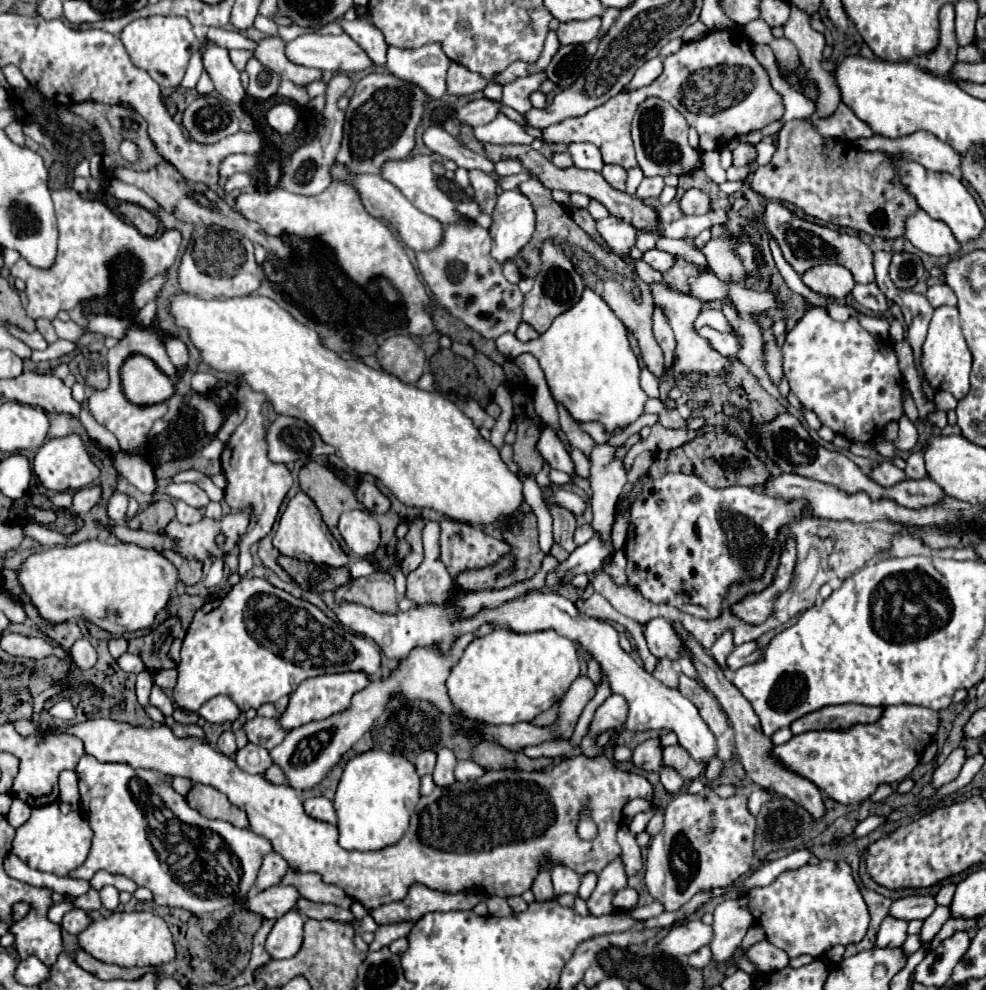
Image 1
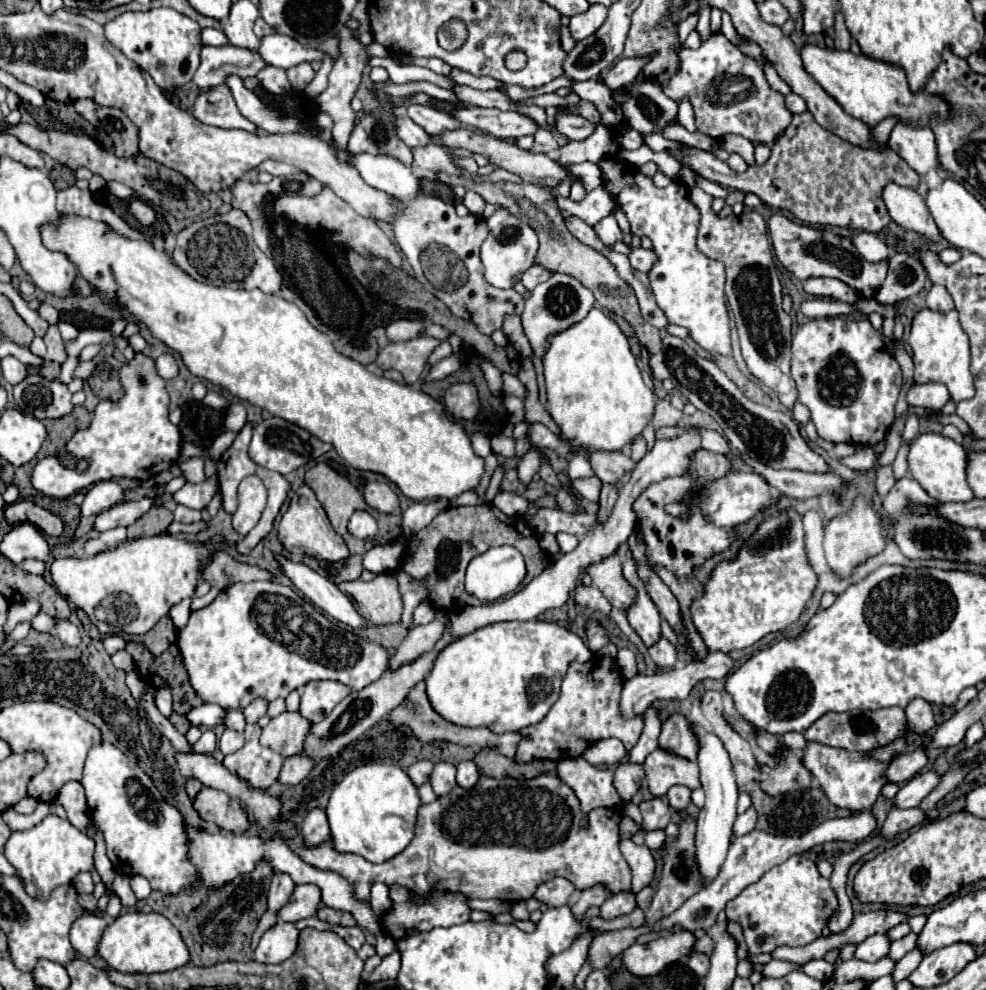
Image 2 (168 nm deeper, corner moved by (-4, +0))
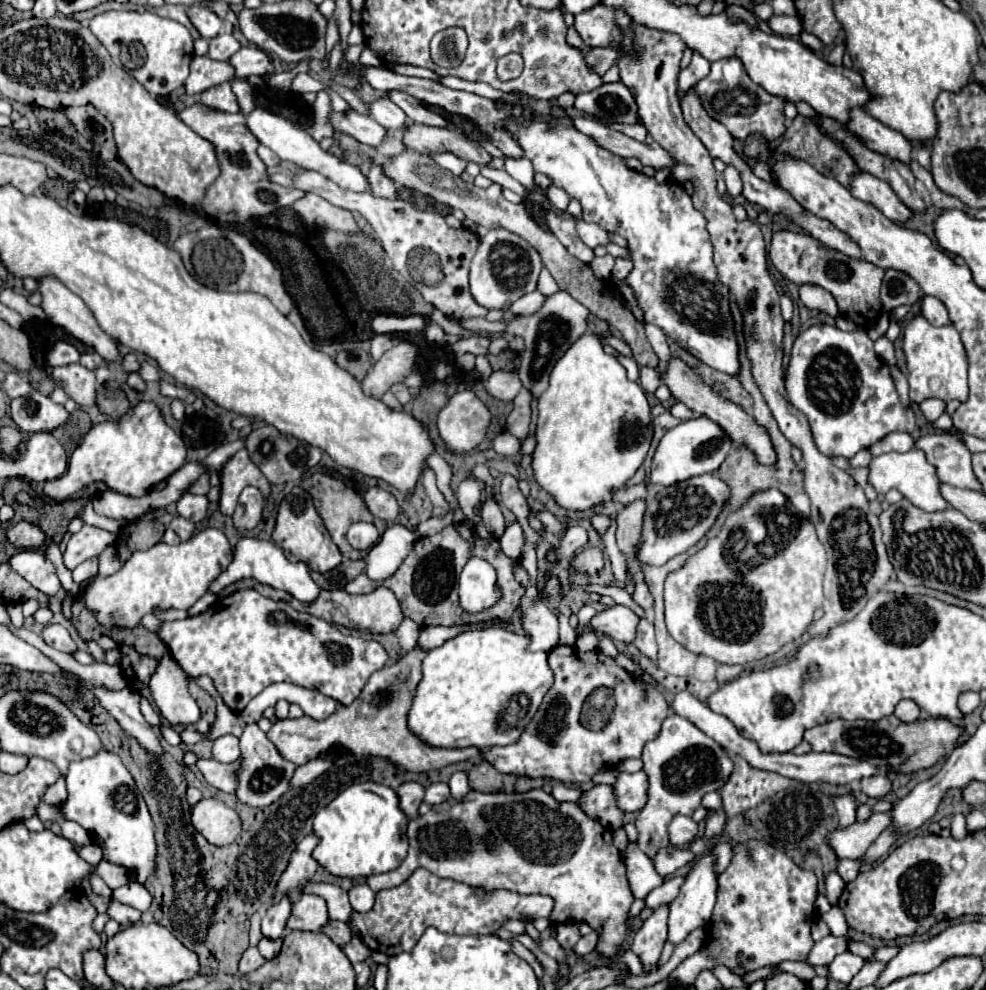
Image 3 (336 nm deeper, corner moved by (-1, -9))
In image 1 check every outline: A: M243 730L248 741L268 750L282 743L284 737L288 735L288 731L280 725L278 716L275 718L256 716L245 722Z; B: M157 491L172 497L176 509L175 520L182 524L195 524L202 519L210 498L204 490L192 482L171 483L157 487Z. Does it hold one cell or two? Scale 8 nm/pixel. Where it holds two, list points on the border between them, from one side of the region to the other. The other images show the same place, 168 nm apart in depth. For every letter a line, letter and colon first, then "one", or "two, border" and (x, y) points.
A: one
B: two, border (174, 502), (181, 500), (203, 510)

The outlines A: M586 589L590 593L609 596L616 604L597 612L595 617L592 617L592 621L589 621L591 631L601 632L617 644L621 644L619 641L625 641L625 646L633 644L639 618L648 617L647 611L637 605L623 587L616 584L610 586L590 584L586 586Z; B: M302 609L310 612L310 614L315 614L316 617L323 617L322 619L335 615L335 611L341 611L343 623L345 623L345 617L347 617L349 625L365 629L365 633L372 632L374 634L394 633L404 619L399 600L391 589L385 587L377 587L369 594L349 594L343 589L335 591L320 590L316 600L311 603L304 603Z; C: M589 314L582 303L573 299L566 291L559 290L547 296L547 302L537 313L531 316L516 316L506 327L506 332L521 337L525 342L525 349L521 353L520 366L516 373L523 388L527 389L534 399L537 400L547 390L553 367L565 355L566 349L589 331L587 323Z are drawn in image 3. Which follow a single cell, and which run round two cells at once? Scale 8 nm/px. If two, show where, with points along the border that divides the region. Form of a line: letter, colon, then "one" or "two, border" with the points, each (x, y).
A: two, border (616, 605), (622, 604), (640, 617)
B: one
C: one

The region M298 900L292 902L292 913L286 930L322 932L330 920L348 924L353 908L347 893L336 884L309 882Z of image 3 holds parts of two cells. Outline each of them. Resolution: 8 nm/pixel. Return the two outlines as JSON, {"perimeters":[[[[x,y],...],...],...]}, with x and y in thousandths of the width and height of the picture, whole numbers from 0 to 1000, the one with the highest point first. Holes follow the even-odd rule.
{"perimeters":[[[[313,891],[307,897],[308,902],[324,904],[330,908],[335,929],[353,933],[359,918],[354,912],[354,905],[346,896],[335,892]]],[[[308,902],[296,911],[296,922],[290,939],[327,941],[335,930],[330,908],[324,904]]]]}

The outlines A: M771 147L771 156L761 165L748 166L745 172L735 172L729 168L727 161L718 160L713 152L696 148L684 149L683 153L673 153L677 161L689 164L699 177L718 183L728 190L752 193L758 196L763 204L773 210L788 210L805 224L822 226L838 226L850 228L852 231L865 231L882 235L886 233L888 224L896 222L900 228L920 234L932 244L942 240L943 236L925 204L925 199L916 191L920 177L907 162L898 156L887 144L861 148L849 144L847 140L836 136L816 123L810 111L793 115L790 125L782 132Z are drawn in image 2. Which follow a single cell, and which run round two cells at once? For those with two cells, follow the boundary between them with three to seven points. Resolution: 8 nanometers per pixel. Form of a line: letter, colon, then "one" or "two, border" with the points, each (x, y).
A: two, border (915, 190), (895, 182), (888, 183), (883, 188), (884, 207), (893, 220)

